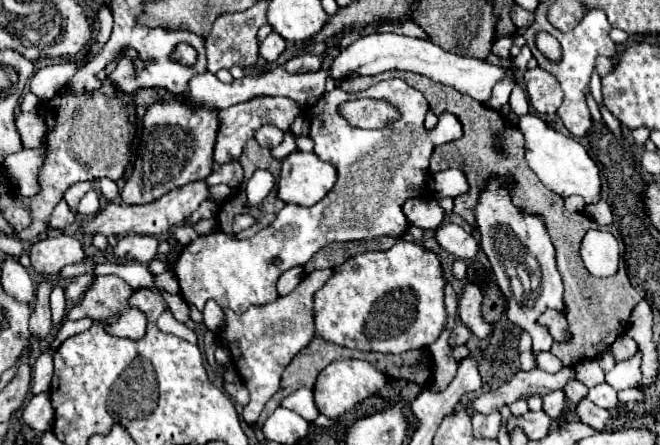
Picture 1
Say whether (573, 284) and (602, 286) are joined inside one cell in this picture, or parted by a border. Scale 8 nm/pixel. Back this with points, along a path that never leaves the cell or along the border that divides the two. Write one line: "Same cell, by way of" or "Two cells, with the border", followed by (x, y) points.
Same cell, by way of (587, 291)

